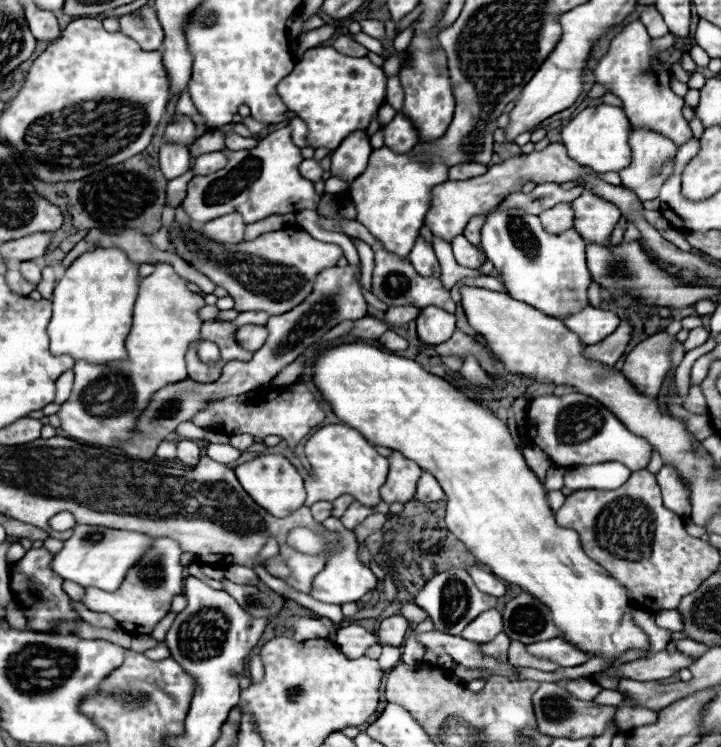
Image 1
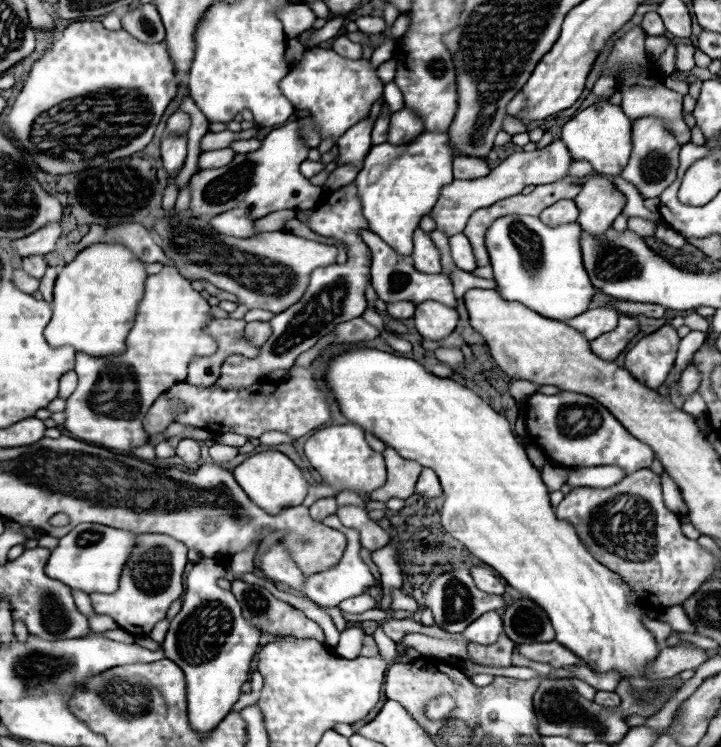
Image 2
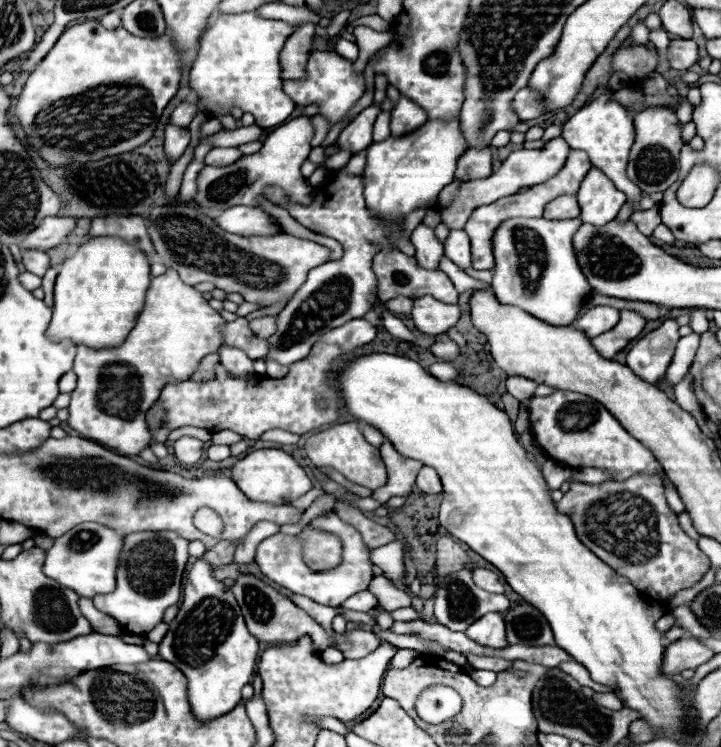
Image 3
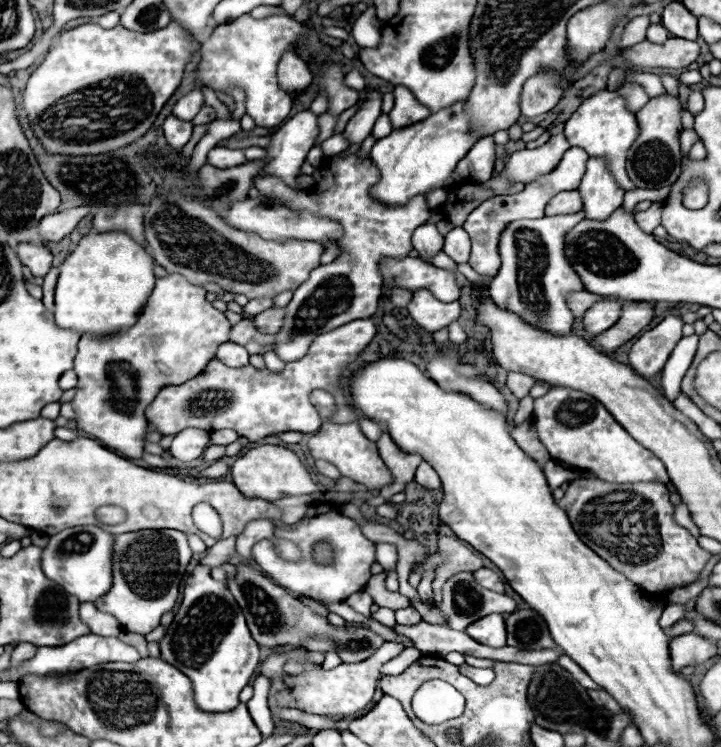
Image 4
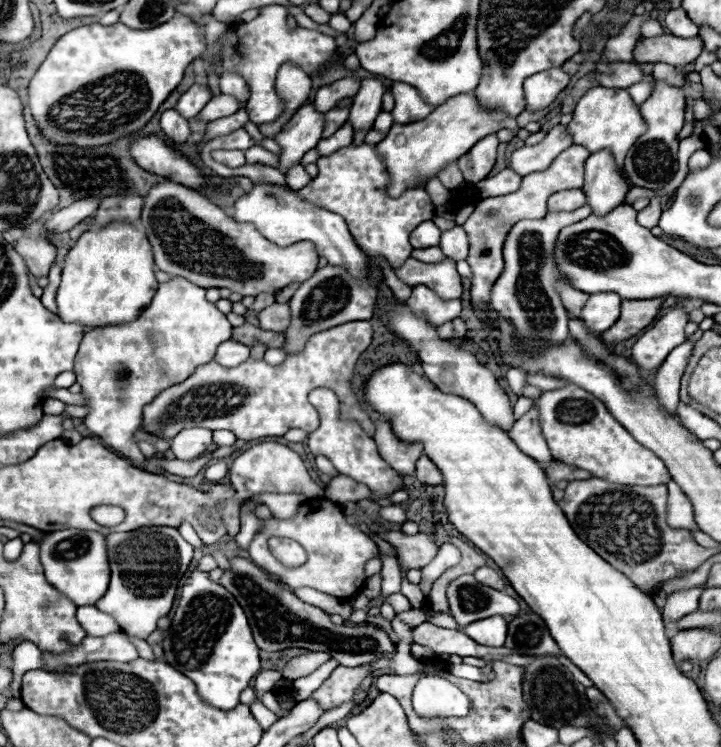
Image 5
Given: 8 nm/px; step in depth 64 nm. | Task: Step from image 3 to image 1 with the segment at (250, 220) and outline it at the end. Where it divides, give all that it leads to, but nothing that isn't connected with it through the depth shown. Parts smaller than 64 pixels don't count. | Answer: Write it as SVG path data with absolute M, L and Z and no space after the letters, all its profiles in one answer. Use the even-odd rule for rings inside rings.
M232 212L232 214L206 222L200 228L200 232L202 232L202 236L206 236L208 240L214 240L218 244L236 244L244 238L244 228L246 228L246 224L242 222L242 216Z

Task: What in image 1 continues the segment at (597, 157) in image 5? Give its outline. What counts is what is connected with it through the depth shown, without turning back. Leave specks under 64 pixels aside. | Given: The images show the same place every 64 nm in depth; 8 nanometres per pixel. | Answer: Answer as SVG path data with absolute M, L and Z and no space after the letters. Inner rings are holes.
M586 190L572 204L574 230L586 244L604 244L620 220L620 210L612 202Z

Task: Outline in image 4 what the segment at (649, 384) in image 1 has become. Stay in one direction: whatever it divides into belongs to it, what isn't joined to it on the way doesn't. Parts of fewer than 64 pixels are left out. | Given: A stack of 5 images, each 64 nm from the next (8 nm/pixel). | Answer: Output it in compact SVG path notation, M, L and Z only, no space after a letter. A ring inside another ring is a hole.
M666 316L656 328L644 332L628 354L634 372L644 378L656 376L680 342L682 326L684 324L678 316Z

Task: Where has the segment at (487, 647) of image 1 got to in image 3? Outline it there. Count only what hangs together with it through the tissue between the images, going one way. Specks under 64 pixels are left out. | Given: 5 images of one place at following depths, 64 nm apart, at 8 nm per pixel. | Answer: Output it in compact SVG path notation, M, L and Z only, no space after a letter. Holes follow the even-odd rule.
M468 654L466 658L468 658L468 662L476 670L494 670L494 672L500 672L500 670L506 670L506 668L512 666L510 660L500 658L500 656L476 656L476 654Z

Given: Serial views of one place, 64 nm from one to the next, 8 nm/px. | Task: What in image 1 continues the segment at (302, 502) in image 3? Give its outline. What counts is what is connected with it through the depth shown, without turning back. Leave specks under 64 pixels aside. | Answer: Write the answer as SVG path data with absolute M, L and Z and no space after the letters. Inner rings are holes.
M328 424L316 430L308 438L304 450L312 466L310 476L306 478L306 490L308 490L306 506L310 507L320 500L332 502L342 494L350 494L354 496L354 500L364 502L366 506L376 506L382 502L378 490L388 474L388 458L380 456L376 448L368 444L360 432L344 424Z

